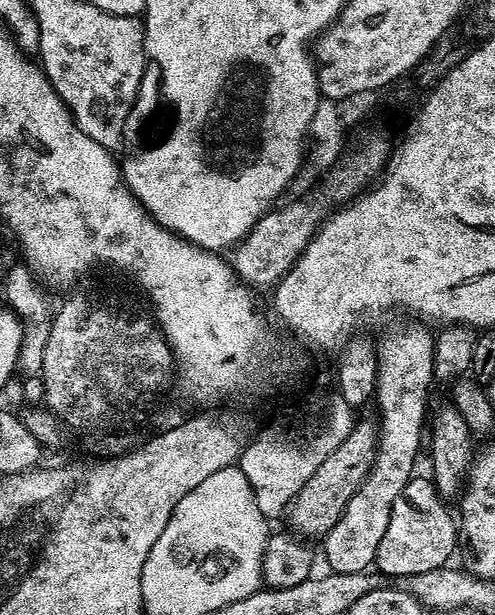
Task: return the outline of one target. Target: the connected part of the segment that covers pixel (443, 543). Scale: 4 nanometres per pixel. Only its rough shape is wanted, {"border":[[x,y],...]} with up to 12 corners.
{"border":[[431,477],[394,500],[375,569],[407,580],[447,567],[458,522]]}

